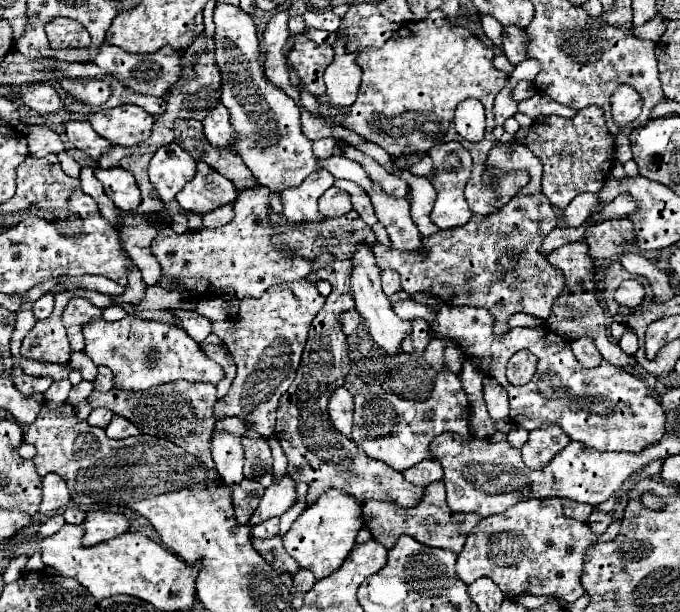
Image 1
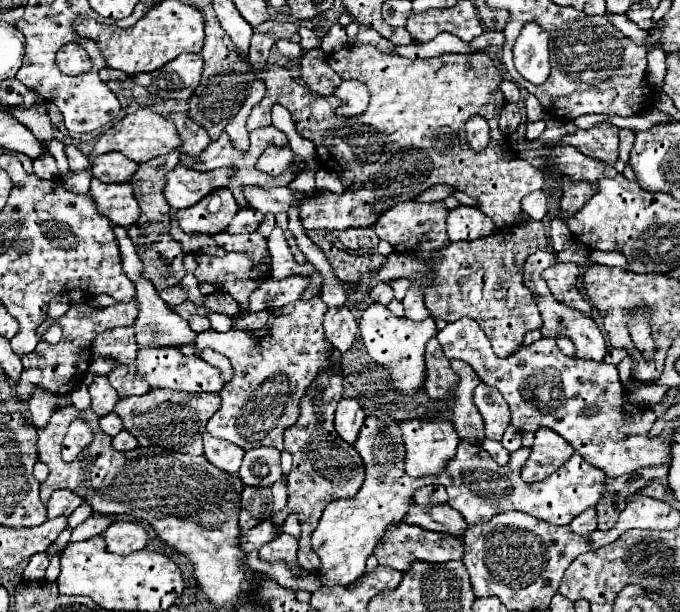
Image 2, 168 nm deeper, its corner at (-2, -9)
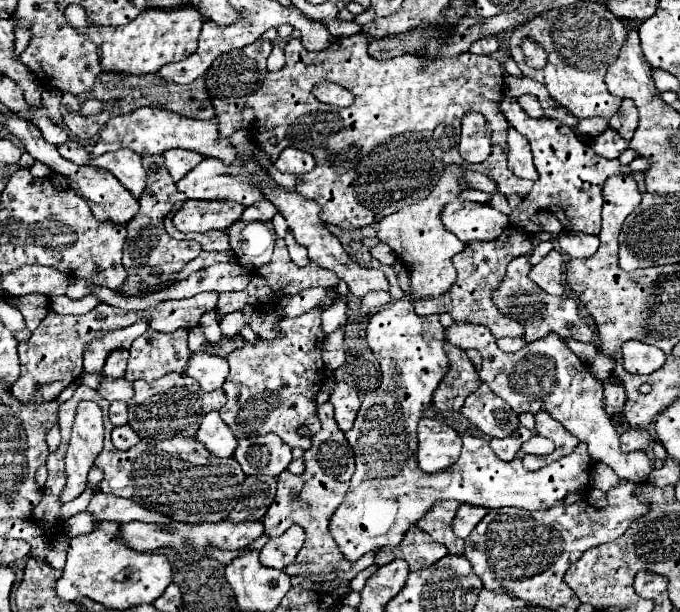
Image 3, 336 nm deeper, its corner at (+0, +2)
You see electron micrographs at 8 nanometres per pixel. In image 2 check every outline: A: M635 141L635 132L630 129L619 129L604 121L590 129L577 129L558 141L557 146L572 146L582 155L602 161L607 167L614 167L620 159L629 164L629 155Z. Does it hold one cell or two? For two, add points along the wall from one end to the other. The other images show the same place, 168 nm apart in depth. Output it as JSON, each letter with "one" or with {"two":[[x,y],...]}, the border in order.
{"A":{"two":[[619,129],[617,146],[619,158]]}}

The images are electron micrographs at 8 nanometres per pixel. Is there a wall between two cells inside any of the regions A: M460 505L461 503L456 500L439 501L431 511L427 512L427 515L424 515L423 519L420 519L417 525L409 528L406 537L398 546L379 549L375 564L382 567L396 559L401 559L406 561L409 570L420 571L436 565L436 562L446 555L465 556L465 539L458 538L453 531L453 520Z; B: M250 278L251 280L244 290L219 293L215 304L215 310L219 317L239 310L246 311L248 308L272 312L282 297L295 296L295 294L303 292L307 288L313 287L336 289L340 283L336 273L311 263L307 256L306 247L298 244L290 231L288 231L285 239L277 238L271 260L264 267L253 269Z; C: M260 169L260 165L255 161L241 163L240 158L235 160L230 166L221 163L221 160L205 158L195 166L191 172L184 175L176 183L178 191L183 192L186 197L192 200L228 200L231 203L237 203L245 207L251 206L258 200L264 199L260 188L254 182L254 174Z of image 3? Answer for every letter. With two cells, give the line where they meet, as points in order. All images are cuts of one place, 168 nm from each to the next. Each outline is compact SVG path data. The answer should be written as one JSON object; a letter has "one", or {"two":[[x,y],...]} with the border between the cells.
{"A":{"two":[[417,524],[439,543],[448,554]]},"B":{"two":[[285,239],[289,257],[296,264],[302,266],[310,263]]},"C":"one"}

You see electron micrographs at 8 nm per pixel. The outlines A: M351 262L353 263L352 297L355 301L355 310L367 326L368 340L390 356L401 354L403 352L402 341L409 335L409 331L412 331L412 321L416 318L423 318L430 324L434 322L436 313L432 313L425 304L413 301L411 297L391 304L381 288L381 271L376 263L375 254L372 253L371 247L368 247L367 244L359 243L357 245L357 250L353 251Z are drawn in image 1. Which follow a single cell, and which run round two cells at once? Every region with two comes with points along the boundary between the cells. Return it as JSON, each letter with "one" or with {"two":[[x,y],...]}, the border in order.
{"A":{"two":[[393,304],[392,309],[401,318],[411,321]]}}

